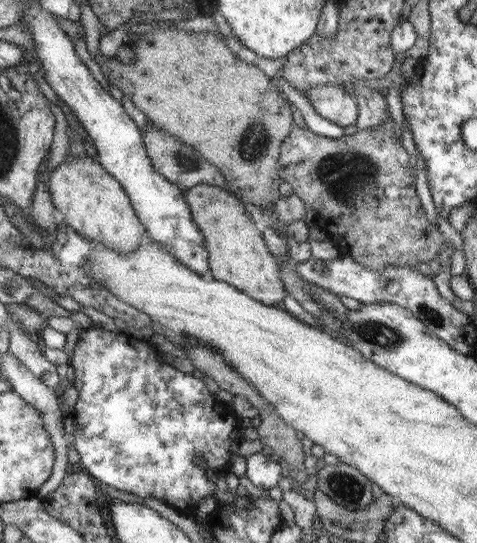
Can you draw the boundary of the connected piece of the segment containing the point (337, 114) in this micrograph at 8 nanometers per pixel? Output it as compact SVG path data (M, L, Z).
M312 86L308 90L307 98L313 108L334 125L346 127L357 124L359 102L343 86Z

